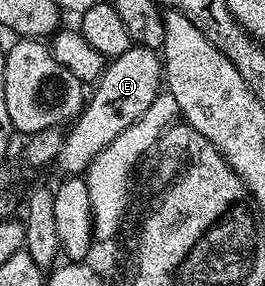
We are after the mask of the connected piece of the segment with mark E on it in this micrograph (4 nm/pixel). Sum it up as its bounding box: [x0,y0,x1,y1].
[57,46,164,178]

